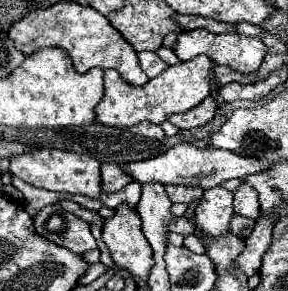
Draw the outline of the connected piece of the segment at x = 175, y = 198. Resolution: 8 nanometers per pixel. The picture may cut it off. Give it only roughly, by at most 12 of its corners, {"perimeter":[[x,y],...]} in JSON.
{"perimeter":[[165,186],[171,202],[185,204],[201,200],[197,186]]}

